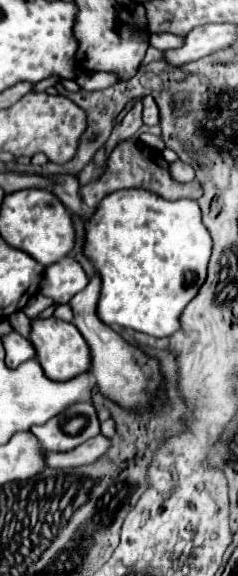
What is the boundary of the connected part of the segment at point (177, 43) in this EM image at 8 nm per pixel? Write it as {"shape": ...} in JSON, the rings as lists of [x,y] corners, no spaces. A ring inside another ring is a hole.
{"shape":[[[153,33],[151,35],[151,45],[157,47],[159,51],[179,49],[179,47],[185,45],[185,37],[183,35],[175,35],[175,33]]]}

